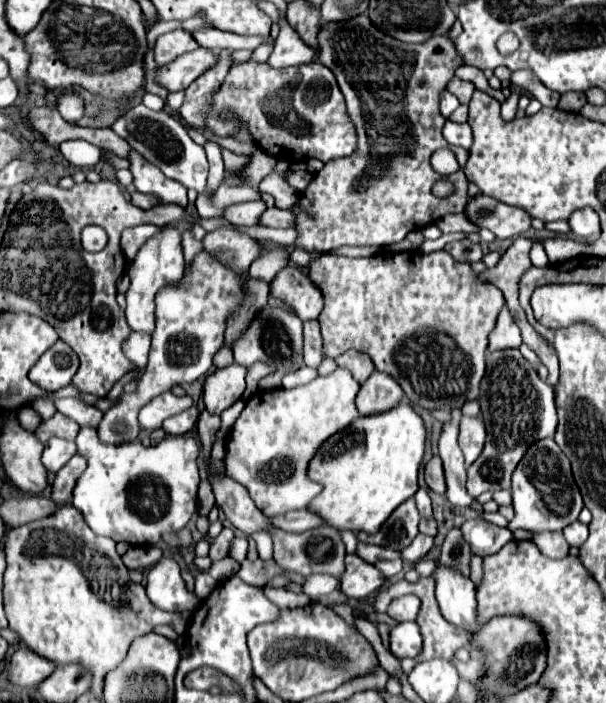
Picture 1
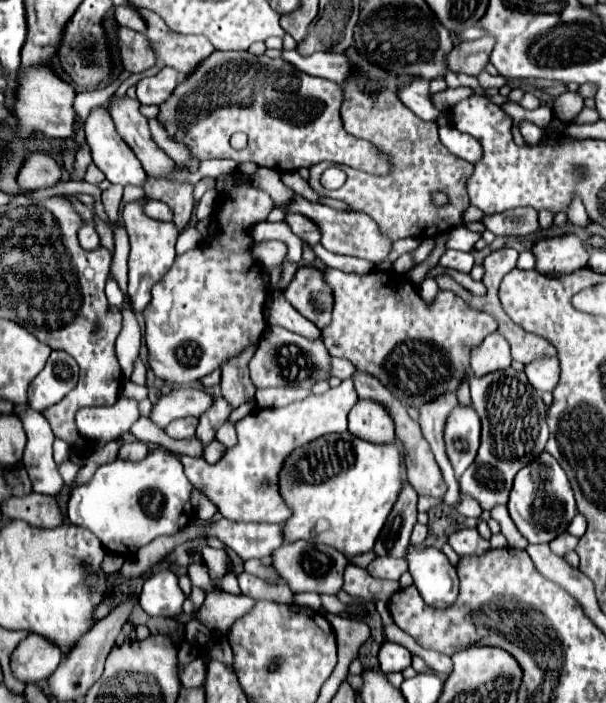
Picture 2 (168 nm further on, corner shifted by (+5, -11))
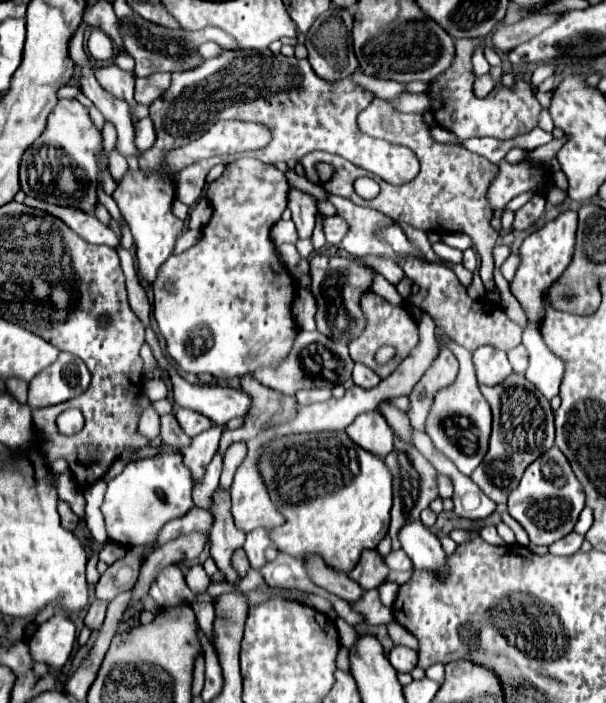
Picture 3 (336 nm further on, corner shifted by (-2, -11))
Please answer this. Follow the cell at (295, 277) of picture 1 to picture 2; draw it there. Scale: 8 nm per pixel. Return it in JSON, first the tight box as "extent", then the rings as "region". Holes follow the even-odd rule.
{"extent":[283,265,333,329],"region":[[[301,265],[291,279],[291,283],[283,289],[285,301],[289,301],[303,317],[313,321],[319,329],[329,325],[333,295],[325,285],[319,269]]]}

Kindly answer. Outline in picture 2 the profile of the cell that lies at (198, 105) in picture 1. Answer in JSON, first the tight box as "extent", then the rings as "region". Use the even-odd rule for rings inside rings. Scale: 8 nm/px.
{"extent":[141,11,215,81],"region":[[[141,11],[141,15],[147,21],[145,35],[153,41],[159,63],[175,67],[183,81],[193,75],[193,67],[197,67],[201,59],[207,59],[215,51],[203,35],[169,35],[169,27],[155,13]]]}

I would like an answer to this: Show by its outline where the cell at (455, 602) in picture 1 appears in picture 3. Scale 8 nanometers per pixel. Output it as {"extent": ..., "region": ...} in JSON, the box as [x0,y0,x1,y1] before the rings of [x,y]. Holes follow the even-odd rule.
{"extent":[400,521,446,573],"region":[[[420,521],[406,523],[400,529],[400,543],[412,559],[414,569],[426,569],[434,573],[446,571],[446,553],[442,551],[440,541]]]}

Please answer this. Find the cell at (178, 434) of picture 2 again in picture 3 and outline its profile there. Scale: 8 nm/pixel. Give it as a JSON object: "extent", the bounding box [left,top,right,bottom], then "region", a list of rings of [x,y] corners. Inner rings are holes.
{"extent":[174,409,214,437],"region":[[[178,409],[174,415],[176,415],[176,419],[178,419],[180,427],[184,429],[184,433],[186,433],[188,437],[196,437],[198,433],[202,433],[202,431],[206,431],[208,427],[212,427],[212,425],[214,425],[208,417],[200,415],[200,413],[196,413],[196,411]]]}

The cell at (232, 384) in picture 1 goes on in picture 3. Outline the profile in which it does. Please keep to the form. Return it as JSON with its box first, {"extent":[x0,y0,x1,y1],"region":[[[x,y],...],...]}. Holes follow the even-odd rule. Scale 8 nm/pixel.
{"extent":[180,425,222,483],"region":[[[214,425],[208,431],[202,431],[200,435],[192,437],[192,443],[188,447],[180,449],[184,465],[192,471],[194,483],[196,483],[196,479],[200,479],[200,475],[204,475],[204,467],[210,463],[212,455],[216,453],[220,435],[222,435],[222,427]]]}

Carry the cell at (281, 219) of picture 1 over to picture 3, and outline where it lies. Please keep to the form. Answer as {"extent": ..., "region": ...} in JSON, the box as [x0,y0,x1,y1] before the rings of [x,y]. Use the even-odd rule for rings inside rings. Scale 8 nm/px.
{"extent":[324,215,348,245],"region":[[[338,215],[326,217],[324,219],[324,233],[326,233],[326,241],[330,245],[338,245],[344,239],[344,235],[348,233],[348,223],[344,223],[344,219],[340,219]]]}

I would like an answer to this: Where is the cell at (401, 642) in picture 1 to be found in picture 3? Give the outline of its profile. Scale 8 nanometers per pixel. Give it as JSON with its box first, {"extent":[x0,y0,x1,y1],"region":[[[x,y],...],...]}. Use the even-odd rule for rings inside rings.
{"extent":[388,645,418,673],"region":[[[394,645],[390,655],[388,655],[392,667],[398,671],[398,673],[410,673],[414,667],[416,667],[416,661],[418,661],[418,655],[414,649],[410,647],[404,647],[404,645]]]}

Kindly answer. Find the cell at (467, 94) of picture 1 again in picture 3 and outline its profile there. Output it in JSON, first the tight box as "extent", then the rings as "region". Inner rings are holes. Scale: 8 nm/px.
{"extent":[474,73,496,97],"region":[[[484,73],[484,75],[476,77],[476,81],[474,81],[474,95],[476,97],[486,97],[494,89],[494,85],[496,85],[496,81],[492,79],[492,75]]]}

